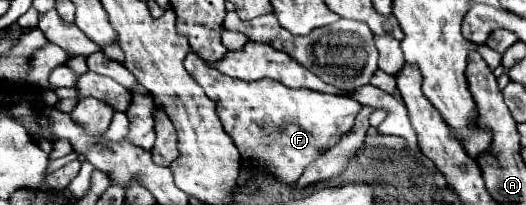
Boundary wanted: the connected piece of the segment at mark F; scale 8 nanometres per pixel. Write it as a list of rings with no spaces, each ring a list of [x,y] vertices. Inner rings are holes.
[[[194,52],[186,56],[184,64],[188,74],[204,88],[206,96],[216,102],[220,122],[244,158],[246,170],[238,178],[238,184],[248,180],[248,170],[254,166],[264,166],[280,182],[294,184],[308,164],[330,150],[342,134],[350,132],[354,116],[360,110],[356,100],[306,88],[292,90],[270,78],[258,82],[238,82],[210,68]]]

